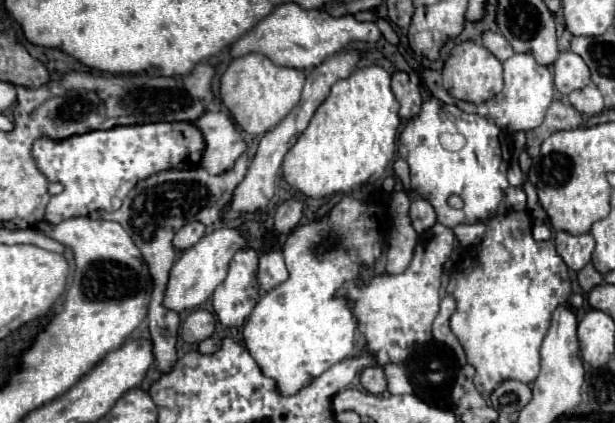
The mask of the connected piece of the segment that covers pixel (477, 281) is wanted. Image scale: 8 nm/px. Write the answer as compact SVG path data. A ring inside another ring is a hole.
M509 211L505 215L497 215L493 219L487 221L487 235L483 237L483 241L475 247L469 247L467 251L461 253L461 257L455 261L455 265L451 267L449 271L449 285L447 285L447 293L453 295L453 299L457 301L457 309L455 313L451 315L451 331L453 335L459 339L459 343L463 345L465 349L465 355L467 355L467 361L475 367L475 377L473 377L473 383L477 387L477 391L481 395L491 395L501 381L505 379L517 379L517 381L523 381L523 383L531 383L530 388L532 391L533 399L533 383L535 383L535 377L539 375L539 349L541 349L541 343L543 343L543 337L547 335L549 331L549 323L551 323L551 315L553 311L559 307L559 305L565 305L571 297L571 281L569 281L569 273L567 273L567 265L563 263L563 259L557 255L555 251L555 243L553 241L535 241L533 235L531 235L531 219L525 211Z

